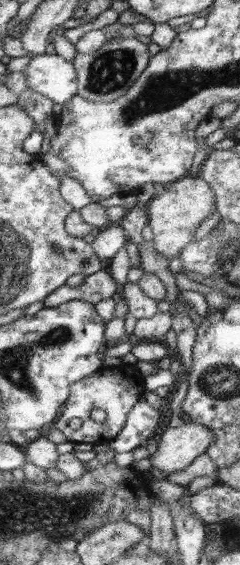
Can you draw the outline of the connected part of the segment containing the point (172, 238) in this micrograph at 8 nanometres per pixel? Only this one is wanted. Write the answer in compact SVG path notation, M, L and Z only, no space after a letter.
M198 176L185 177L166 185L163 193L145 204L147 226L153 233L155 250L165 259L179 257L183 248L195 240L197 228L216 209L213 188Z

